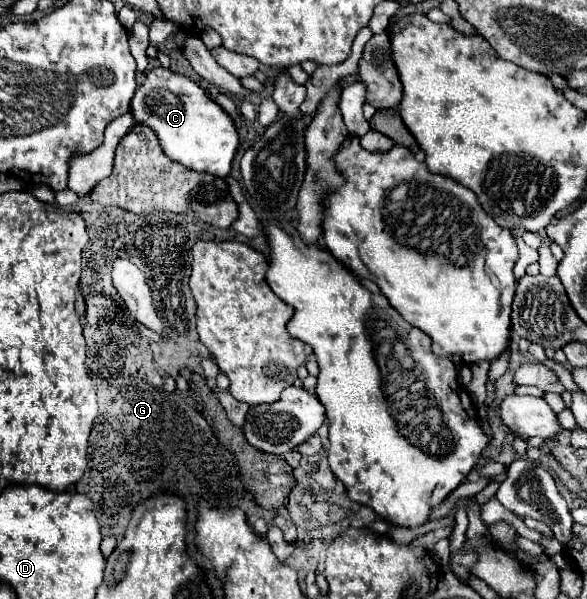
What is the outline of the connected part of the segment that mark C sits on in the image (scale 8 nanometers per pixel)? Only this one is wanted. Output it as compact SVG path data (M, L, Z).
M163 67L151 69L131 99L131 113L135 123L143 123L155 131L169 159L199 173L211 173L215 177L229 175L239 147L237 129L233 119L191 79Z

